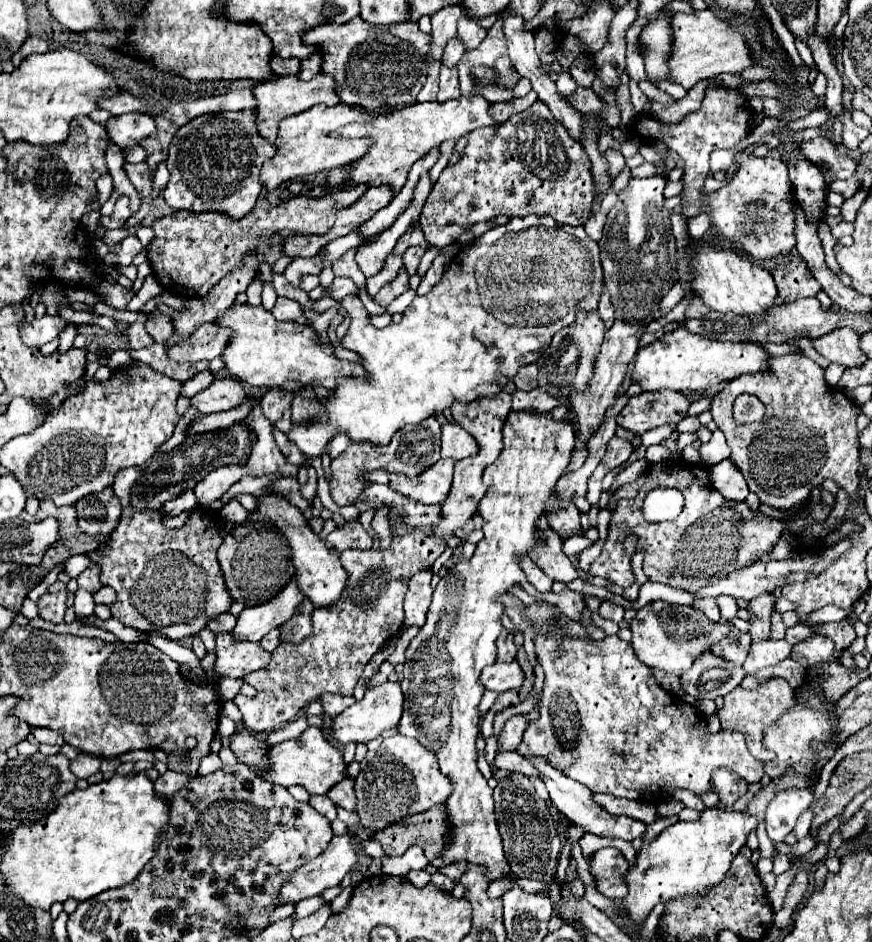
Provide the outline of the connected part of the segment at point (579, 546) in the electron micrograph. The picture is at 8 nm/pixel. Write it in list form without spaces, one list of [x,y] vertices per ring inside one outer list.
[[[575,534],[573,538],[569,538],[569,540],[565,540],[565,542],[563,542],[563,550],[565,550],[565,556],[573,556],[573,554],[577,554],[577,552],[581,552],[581,550],[589,548],[591,544],[593,544],[593,542],[591,542],[591,540],[587,540],[585,536]]]

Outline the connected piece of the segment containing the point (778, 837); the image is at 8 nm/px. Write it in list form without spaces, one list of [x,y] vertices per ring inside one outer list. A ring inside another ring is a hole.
[[[789,788],[777,794],[777,798],[767,806],[765,828],[773,842],[783,842],[783,838],[795,828],[795,820],[813,802],[813,796],[805,788]]]

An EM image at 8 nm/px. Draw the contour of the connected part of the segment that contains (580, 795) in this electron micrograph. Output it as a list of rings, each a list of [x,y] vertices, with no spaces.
[[[527,756],[539,770],[541,774],[541,780],[545,782],[549,794],[551,794],[551,800],[553,800],[553,806],[565,814],[573,824],[585,828],[587,832],[591,834],[597,834],[597,836],[609,836],[609,838],[621,838],[621,840],[633,840],[637,836],[643,836],[645,832],[645,823],[641,820],[633,820],[633,818],[627,818],[627,816],[613,816],[609,812],[605,812],[603,808],[599,808],[595,802],[593,802],[593,792],[587,790],[585,786],[581,786],[579,782],[567,778],[565,774],[561,774],[559,770],[555,770],[553,766],[549,766],[549,762],[545,762],[545,758],[533,758],[533,756]]]

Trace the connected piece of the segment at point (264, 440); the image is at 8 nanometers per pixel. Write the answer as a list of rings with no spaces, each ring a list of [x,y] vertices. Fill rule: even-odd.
[[[257,400],[253,404],[253,410],[251,410],[249,418],[251,418],[251,428],[257,432],[259,440],[255,442],[255,446],[251,450],[251,456],[245,464],[245,474],[255,476],[255,478],[269,476],[269,474],[297,476],[299,466],[289,464],[285,460],[285,456],[281,454],[281,450],[279,450],[279,446],[275,444],[275,438],[273,438],[273,422],[269,422],[261,414],[261,408],[259,408]]]

